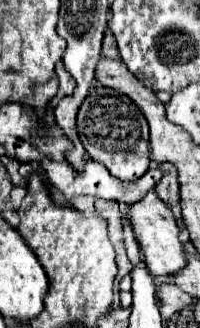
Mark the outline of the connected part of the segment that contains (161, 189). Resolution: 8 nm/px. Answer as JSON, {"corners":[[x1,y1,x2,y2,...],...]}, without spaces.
{"corners":[[151,163,151,167,155,169,161,169,163,171,163,179,157,183,155,187,155,193,171,205,177,221,179,221,179,227,183,227,181,223,181,207,179,207,179,181,177,181,177,171,173,167,173,163]]}

